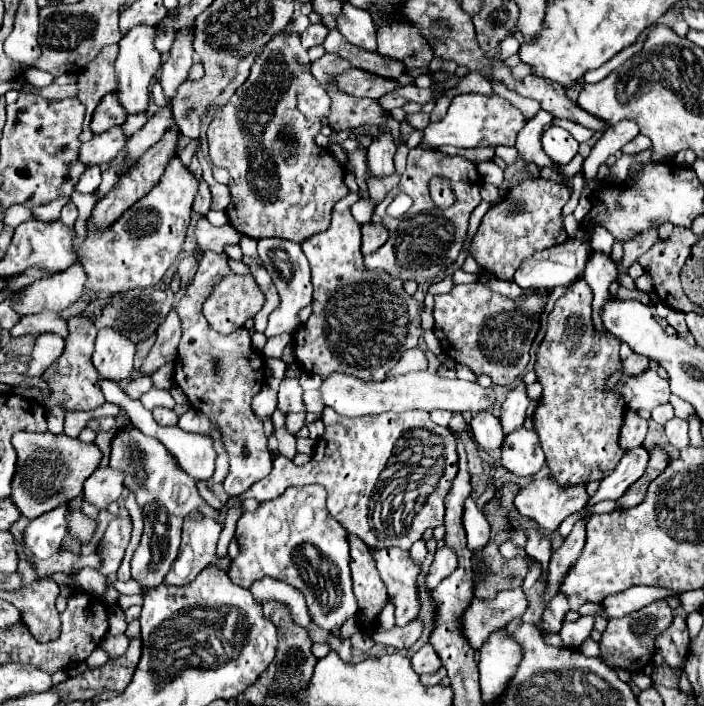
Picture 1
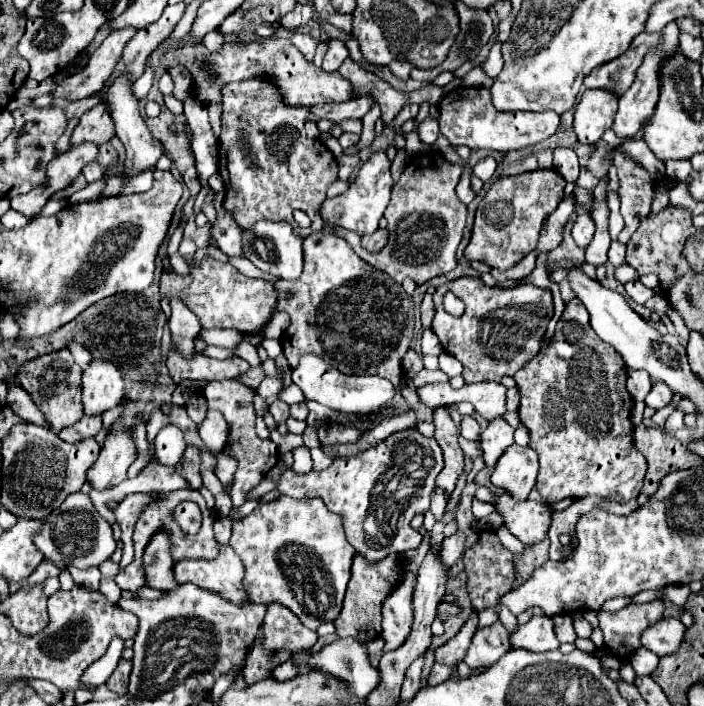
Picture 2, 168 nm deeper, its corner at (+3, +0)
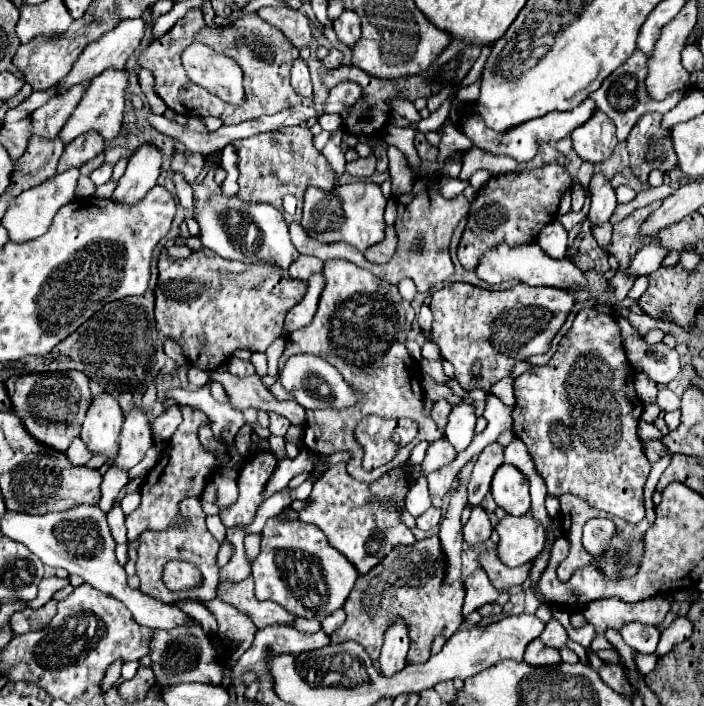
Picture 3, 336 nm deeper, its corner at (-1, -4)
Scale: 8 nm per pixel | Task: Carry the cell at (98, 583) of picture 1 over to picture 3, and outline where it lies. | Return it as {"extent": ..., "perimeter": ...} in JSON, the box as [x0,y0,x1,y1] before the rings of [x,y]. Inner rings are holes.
{"extent":[174,600,218,635],"perimeter":[[[186,600],[186,602],[185,601],[178,603],[176,602],[174,603],[174,605],[178,606],[183,612],[188,614],[188,616],[190,616],[191,618],[203,624],[202,627],[207,634],[209,635],[216,634],[218,630],[216,618],[201,603]]]}

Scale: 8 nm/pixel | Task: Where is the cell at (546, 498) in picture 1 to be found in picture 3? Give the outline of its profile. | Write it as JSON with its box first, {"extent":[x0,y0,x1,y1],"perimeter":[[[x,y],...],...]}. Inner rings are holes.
{"extent":[496,514,544,568],"perimeter":[[[532,514],[518,518],[506,516],[496,526],[496,532],[500,536],[498,558],[510,568],[532,562],[544,548],[544,528],[532,518]]]}

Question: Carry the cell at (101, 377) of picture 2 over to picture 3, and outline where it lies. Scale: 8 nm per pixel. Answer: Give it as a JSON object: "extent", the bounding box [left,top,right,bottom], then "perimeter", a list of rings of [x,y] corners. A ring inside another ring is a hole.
{"extent":[80,392,124,464],"perimeter":[[[102,392],[98,398],[92,400],[80,434],[82,442],[86,444],[92,456],[104,454],[106,464],[114,462],[122,422],[124,412],[108,392]]]}

